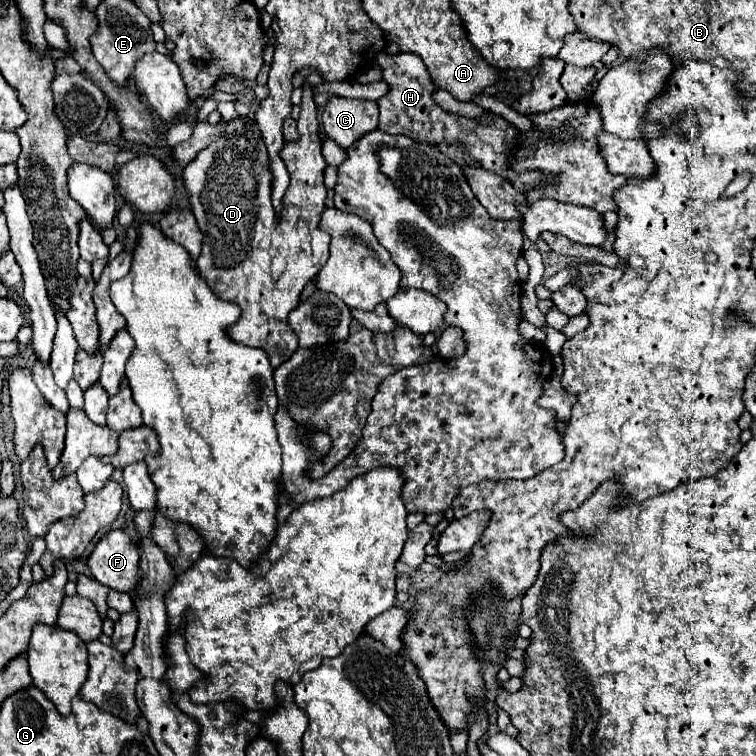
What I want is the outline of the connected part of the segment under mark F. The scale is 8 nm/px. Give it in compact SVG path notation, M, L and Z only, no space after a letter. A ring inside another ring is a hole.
M110 530L88 556L92 576L108 588L130 592L140 580L140 544L124 530Z

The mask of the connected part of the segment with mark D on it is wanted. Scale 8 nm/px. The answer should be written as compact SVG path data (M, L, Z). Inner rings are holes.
M306 82L302 86L301 111L297 120L299 138L296 142L284 144L286 168L291 179L282 200L280 218L276 218L270 200L272 172L268 166L268 150L264 146L264 138L260 134L260 128L256 126L256 120L248 116L238 116L228 122L222 120L224 134L220 134L220 138L200 150L200 154L184 168L184 186L188 192L188 200L196 222L204 234L202 254L196 260L196 268L222 300L236 302L242 308L240 320L232 328L228 328L230 338L268 352L270 364L274 368L286 362L296 352L298 338L288 326L288 314L300 304L302 288L320 272L320 268L328 260L330 236L318 228L320 214L326 208L324 200L328 190L324 186L324 166L328 164L322 156L318 106L314 102L314 94L314 86Z

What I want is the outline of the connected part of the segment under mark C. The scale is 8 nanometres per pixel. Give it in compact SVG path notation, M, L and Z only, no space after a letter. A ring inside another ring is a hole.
M334 96L324 108L322 126L330 140L348 148L366 132L378 128L378 104L372 100Z

